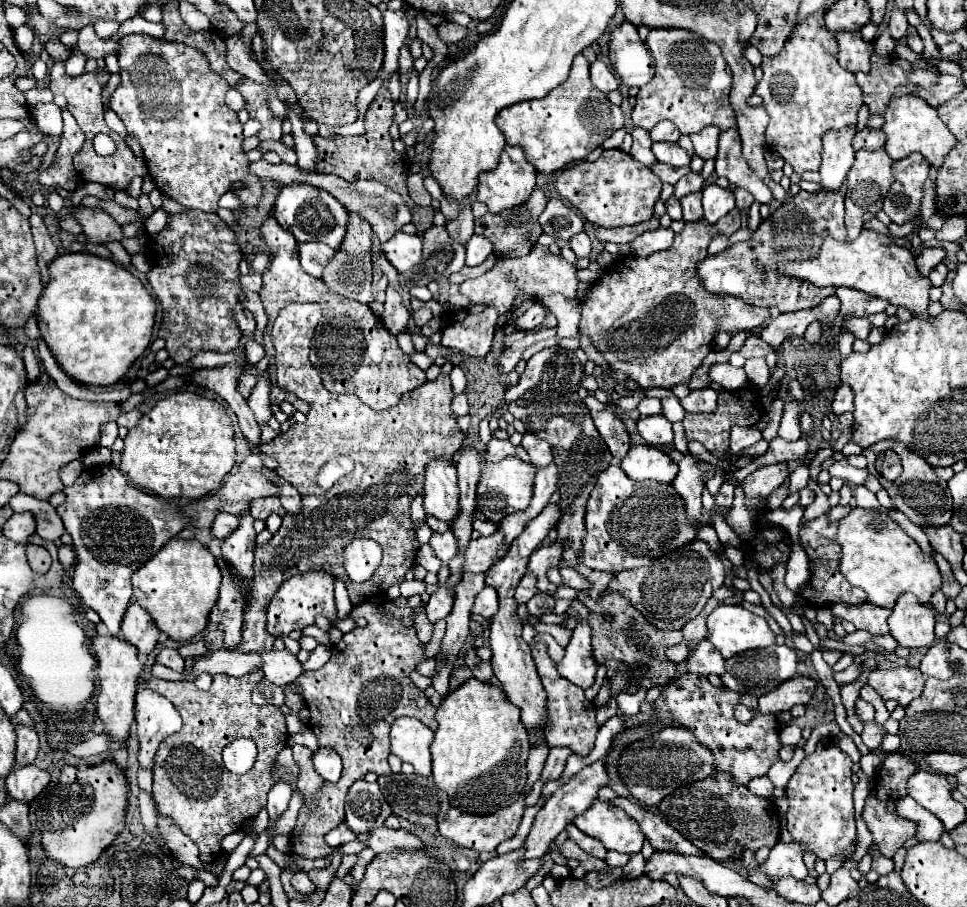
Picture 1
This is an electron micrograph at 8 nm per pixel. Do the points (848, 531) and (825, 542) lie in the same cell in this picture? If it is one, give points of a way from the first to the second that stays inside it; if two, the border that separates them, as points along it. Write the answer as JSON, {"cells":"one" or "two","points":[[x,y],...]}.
{"cells":"two","points":[[838,522],[836,541],[841,547],[839,570],[849,584],[862,588],[868,594],[868,601]]}

